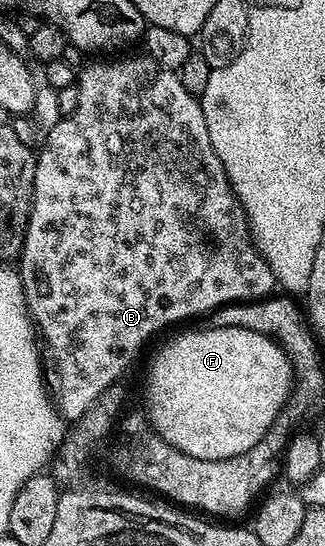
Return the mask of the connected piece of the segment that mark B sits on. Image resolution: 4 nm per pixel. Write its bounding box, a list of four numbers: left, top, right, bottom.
[19,56,275,420]

